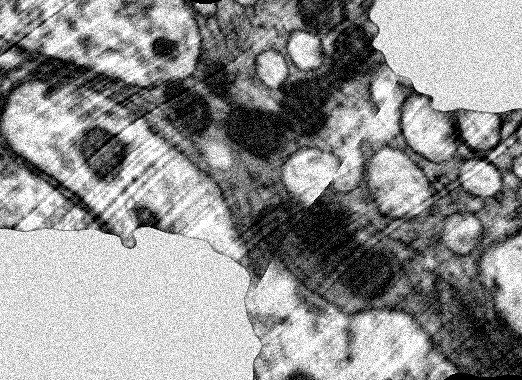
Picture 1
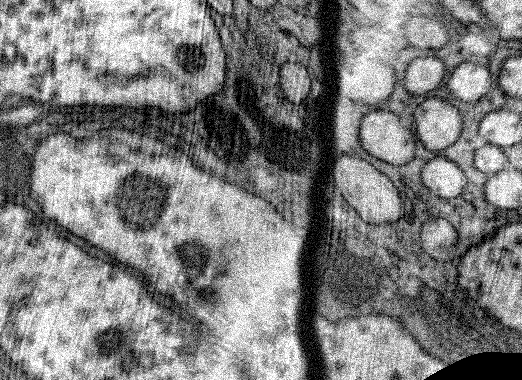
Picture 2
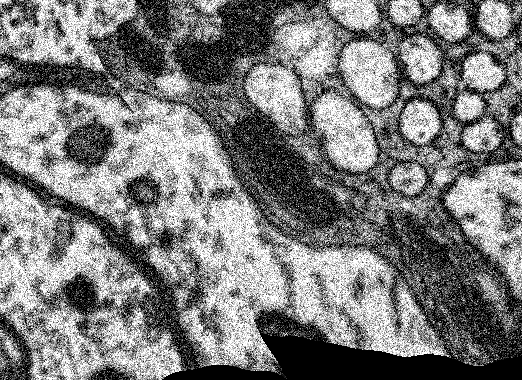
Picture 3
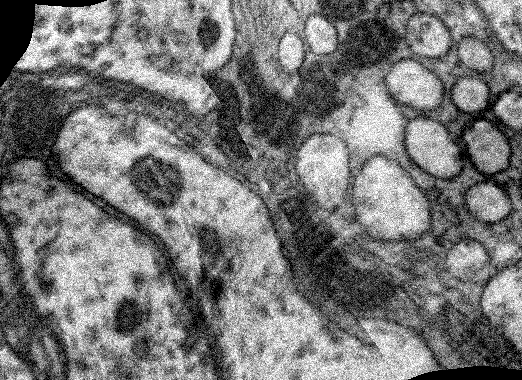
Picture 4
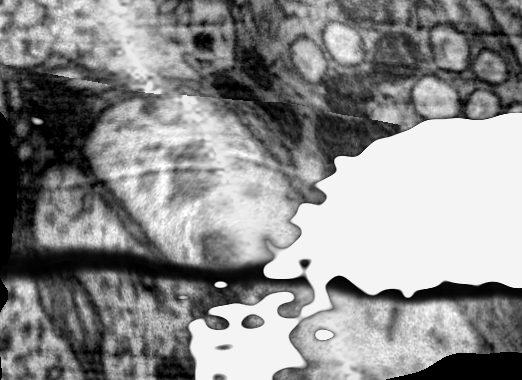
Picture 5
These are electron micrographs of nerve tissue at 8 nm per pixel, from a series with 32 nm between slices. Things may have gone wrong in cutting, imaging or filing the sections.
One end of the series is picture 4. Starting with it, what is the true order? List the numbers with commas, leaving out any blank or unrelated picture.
4, 2, 1, 5, 3

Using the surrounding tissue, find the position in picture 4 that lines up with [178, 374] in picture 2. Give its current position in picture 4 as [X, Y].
[177, 369]

